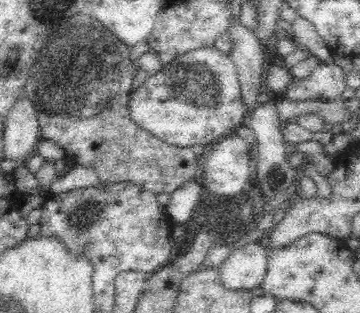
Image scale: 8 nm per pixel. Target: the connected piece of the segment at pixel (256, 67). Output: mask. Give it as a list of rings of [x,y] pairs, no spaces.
[[[234,16],[230,18],[230,25],[226,32],[232,40],[232,47],[228,54],[235,63],[240,77],[239,85],[248,122],[252,111],[258,105],[256,95],[265,76],[265,70],[262,69],[262,52],[252,31],[241,24],[238,18]]]

